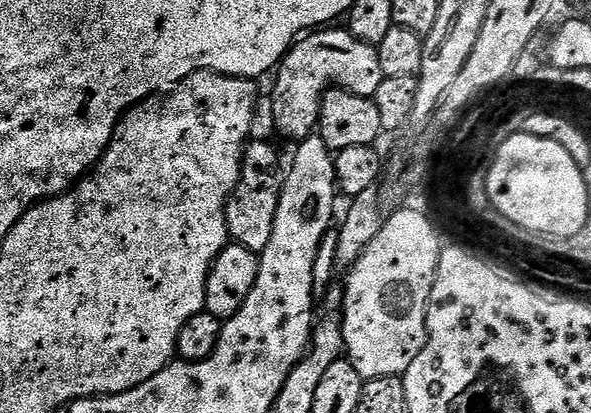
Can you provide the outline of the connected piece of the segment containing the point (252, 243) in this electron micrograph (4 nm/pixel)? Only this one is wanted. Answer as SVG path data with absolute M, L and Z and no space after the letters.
M248 142L243 157L243 176L227 202L227 234L245 249L262 253L273 237L273 221L283 192L285 163L279 160L279 151L271 143Z

